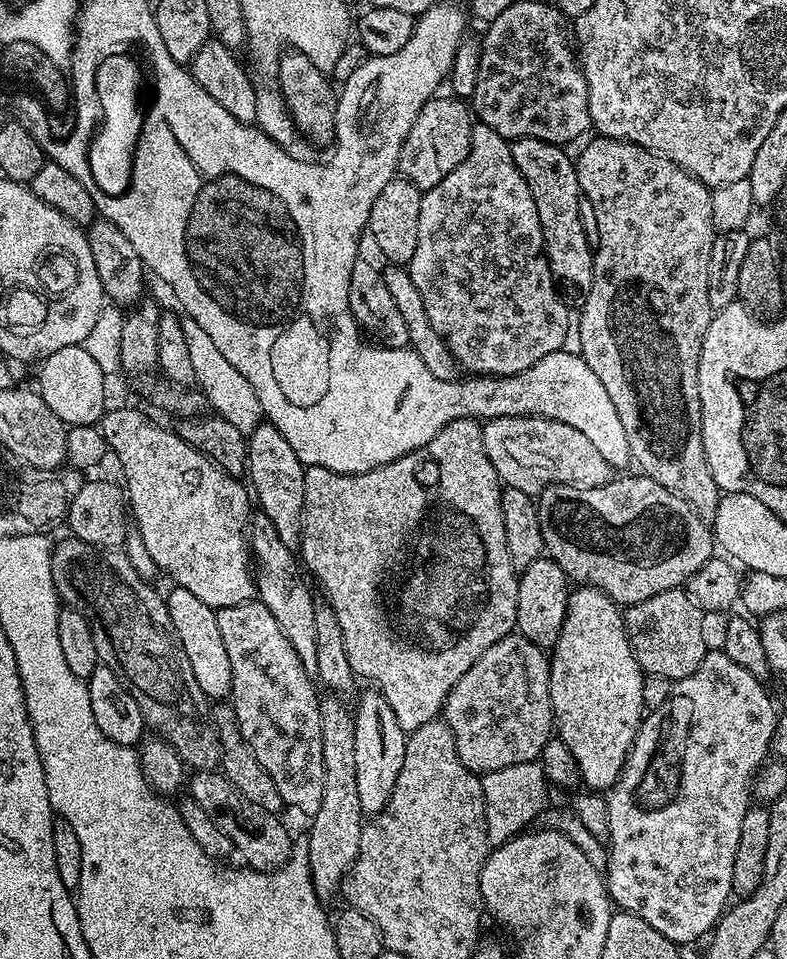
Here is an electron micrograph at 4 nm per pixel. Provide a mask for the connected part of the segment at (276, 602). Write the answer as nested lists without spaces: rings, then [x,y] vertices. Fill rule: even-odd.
[[[259,510],[253,511],[250,516],[250,531],[247,533],[250,545],[250,556],[260,567],[260,576],[255,577],[258,589],[258,599],[261,604],[274,614],[278,626],[282,626],[282,634],[290,638],[290,646],[294,646],[294,654],[298,654],[298,662],[306,670],[306,674],[315,677],[318,670],[318,649],[316,648],[316,628],[314,626],[314,610],[317,601],[312,600],[312,592],[300,581],[300,576],[296,573],[298,560],[293,549],[282,542],[278,530],[274,530],[274,522],[266,518],[266,514]]]

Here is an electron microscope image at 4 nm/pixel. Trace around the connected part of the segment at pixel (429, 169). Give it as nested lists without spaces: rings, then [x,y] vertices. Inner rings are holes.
[[[440,94],[427,100],[414,126],[410,126],[406,142],[402,142],[399,175],[414,182],[414,186],[421,190],[438,186],[438,182],[442,182],[442,178],[446,178],[446,174],[450,174],[450,170],[458,167],[468,156],[473,123],[473,113],[463,99]]]

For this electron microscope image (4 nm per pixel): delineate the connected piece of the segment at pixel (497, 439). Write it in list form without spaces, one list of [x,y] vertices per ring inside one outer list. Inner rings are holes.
[[[507,416],[483,421],[482,442],[494,470],[500,475],[501,485],[526,490],[539,494],[543,488],[551,484],[569,484],[575,488],[603,488],[613,479],[614,469],[598,454],[595,448],[582,434],[582,430],[574,430],[574,426],[566,426],[557,420],[543,420],[541,416]]]

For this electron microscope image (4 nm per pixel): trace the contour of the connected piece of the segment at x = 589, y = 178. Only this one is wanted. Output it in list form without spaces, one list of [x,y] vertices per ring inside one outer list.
[[[595,138],[575,157],[574,163],[583,199],[592,207],[590,220],[596,223],[594,228],[594,251],[592,265],[594,266],[594,282],[590,282],[590,298],[579,309],[581,318],[581,338],[583,356],[586,366],[598,374],[606,394],[610,394],[610,402],[614,402],[614,410],[618,410],[618,418],[622,418],[622,426],[626,429],[626,442],[630,442],[632,459],[635,467],[643,475],[649,476],[658,486],[668,488],[678,498],[687,502],[705,522],[712,522],[715,511],[718,510],[721,491],[714,482],[714,474],[710,474],[710,466],[706,462],[706,450],[702,446],[702,402],[698,394],[698,358],[702,354],[702,338],[706,338],[706,326],[710,326],[714,315],[710,306],[710,290],[708,275],[710,274],[710,250],[717,238],[716,227],[712,221],[712,194],[710,189],[698,178],[691,176],[682,166],[672,160],[659,156],[656,152],[646,150],[637,144],[626,140],[609,140]]]

